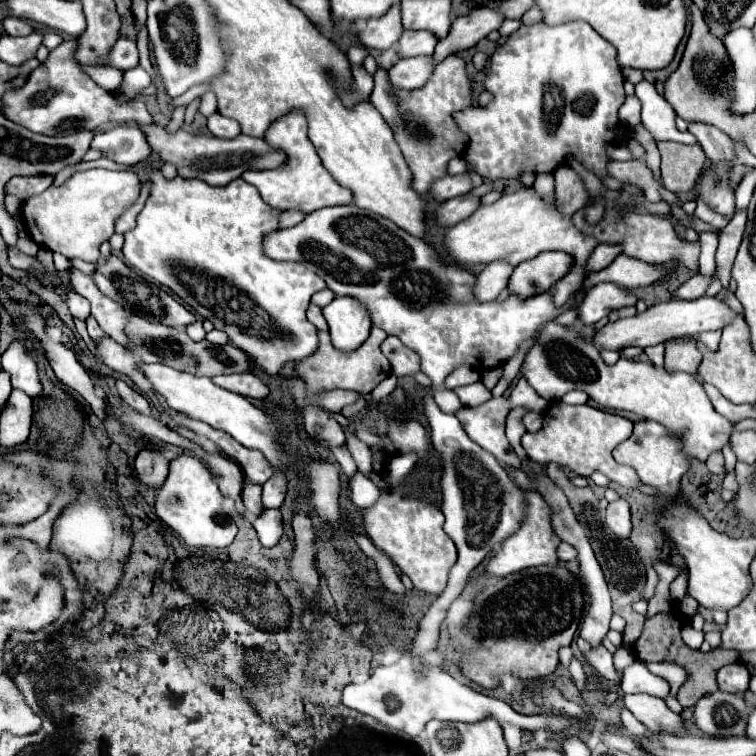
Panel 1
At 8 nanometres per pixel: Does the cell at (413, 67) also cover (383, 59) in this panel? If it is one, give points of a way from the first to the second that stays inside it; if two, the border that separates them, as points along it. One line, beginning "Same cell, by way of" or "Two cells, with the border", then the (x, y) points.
Two cells, with the border (389, 69), (392, 68), (394, 64), (397, 64), (401, 60), (401, 58)

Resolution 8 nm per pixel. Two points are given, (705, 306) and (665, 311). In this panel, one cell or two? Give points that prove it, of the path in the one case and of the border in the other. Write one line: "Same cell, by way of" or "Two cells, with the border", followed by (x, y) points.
Same cell, by way of (685, 312)

